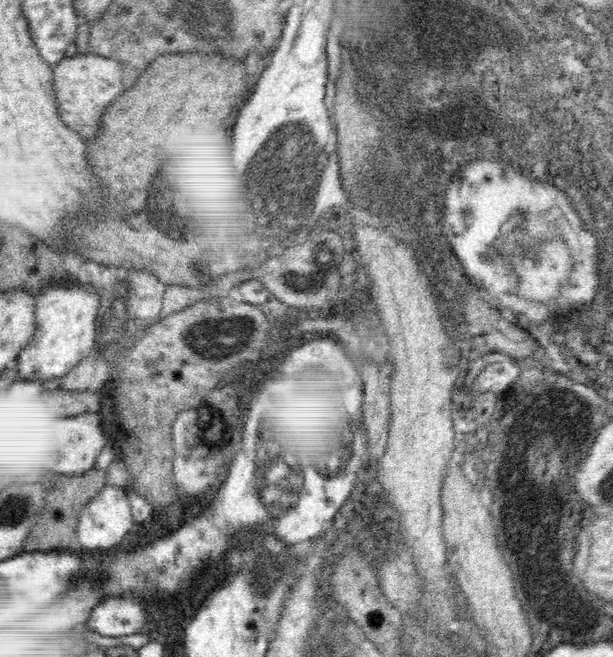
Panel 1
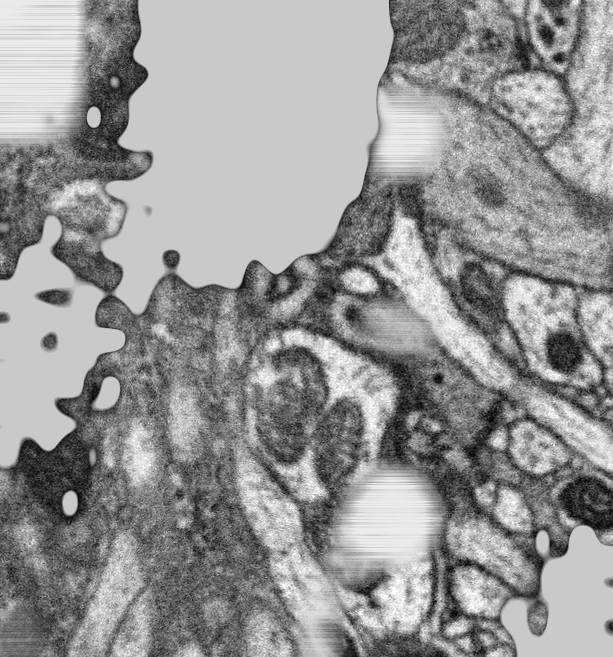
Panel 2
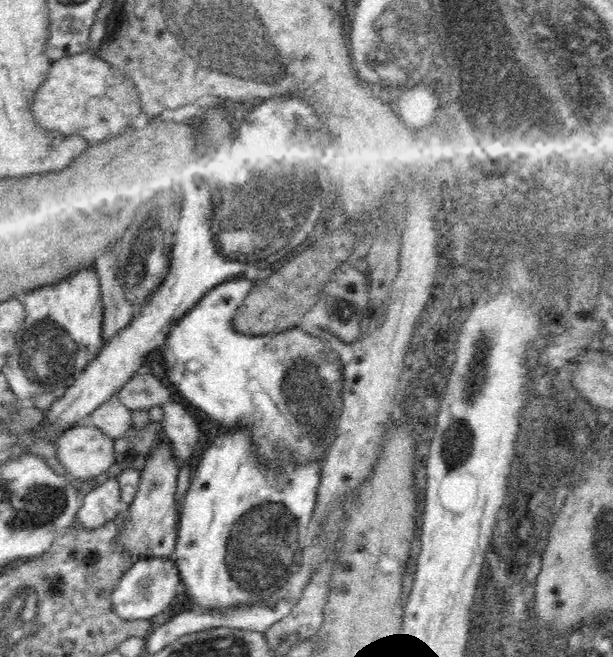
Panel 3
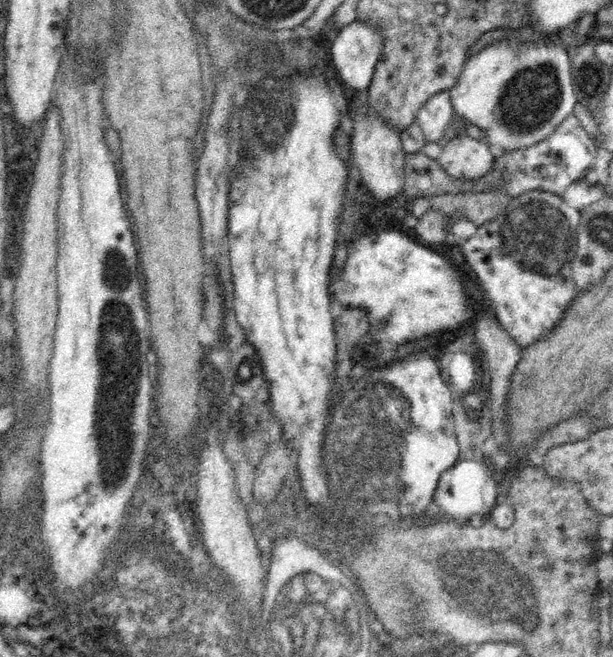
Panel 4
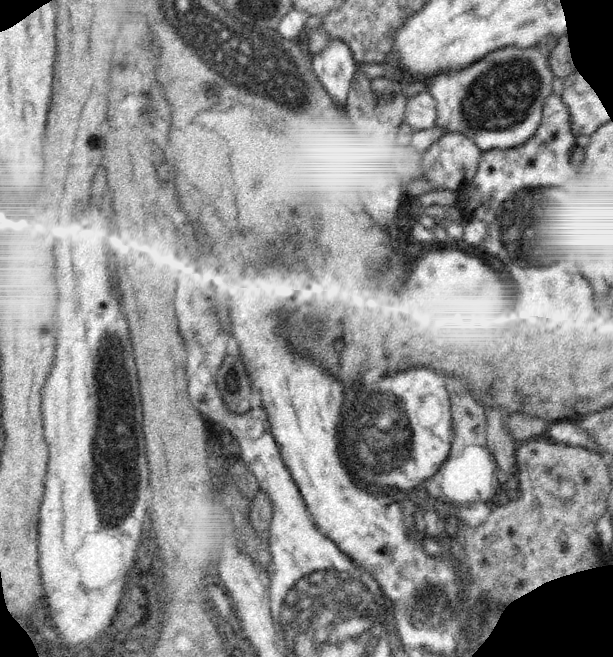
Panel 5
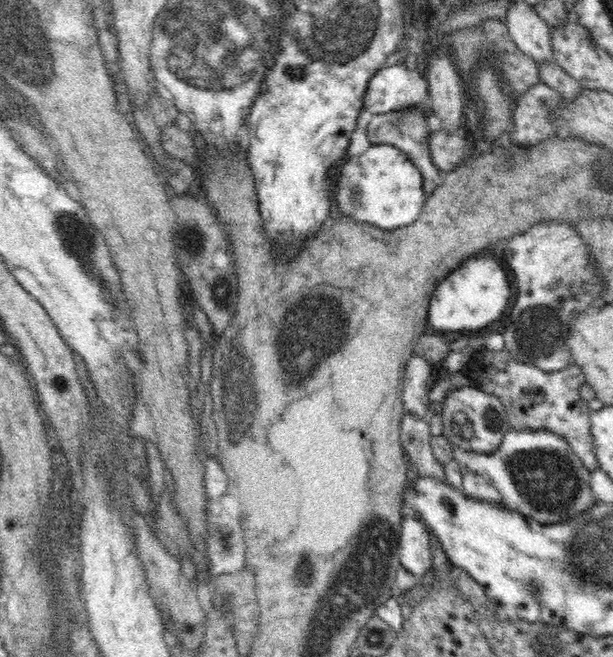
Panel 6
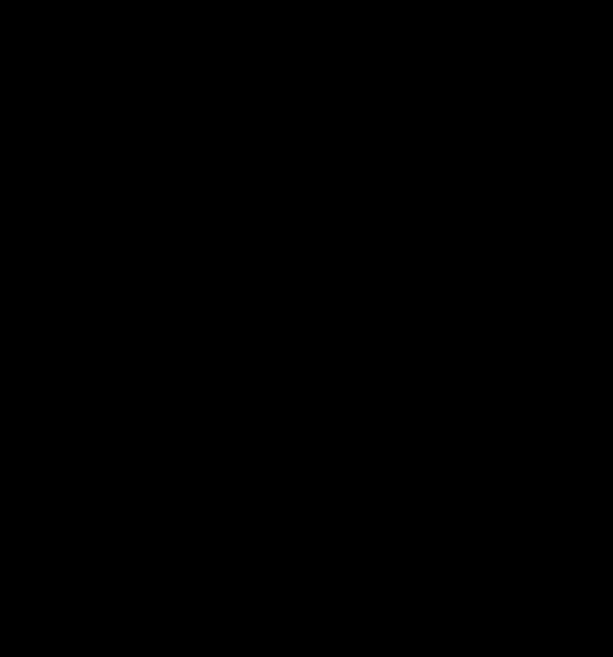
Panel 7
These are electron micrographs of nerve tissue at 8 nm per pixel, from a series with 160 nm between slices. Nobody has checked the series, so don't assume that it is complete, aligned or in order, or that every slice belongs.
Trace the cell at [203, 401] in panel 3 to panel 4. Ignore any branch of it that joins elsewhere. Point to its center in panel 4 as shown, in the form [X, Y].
[410, 291]

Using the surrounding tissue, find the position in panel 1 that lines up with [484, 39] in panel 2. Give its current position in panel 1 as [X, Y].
[137, 26]

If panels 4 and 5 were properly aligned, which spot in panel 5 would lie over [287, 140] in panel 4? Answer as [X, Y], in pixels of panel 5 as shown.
[279, 144]

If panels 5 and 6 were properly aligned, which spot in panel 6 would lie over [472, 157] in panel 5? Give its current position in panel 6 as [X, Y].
[508, 428]

